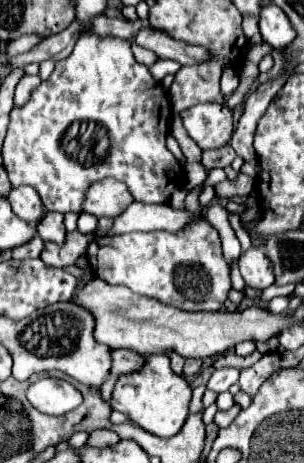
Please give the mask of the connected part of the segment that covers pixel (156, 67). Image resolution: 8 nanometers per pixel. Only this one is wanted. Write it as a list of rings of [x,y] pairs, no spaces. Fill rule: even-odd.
[[[158,58],[158,60],[150,66],[150,74],[152,74],[158,82],[162,82],[162,80],[164,80],[164,76],[168,76],[168,74],[176,74],[176,72],[178,72],[178,68],[180,68],[180,64],[178,64],[178,62]]]

